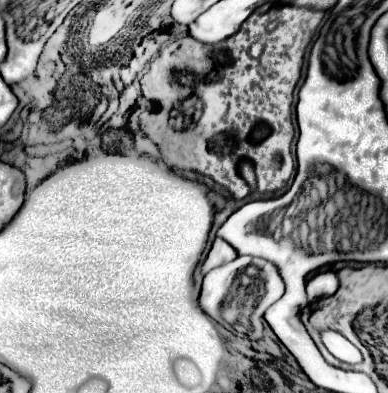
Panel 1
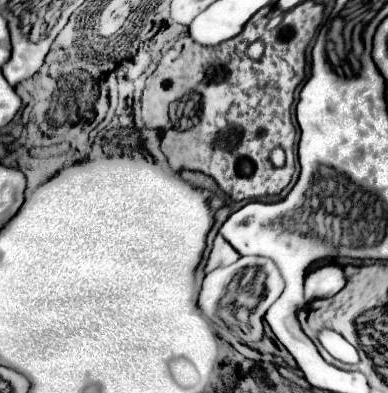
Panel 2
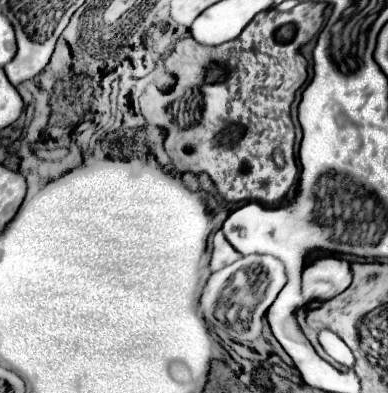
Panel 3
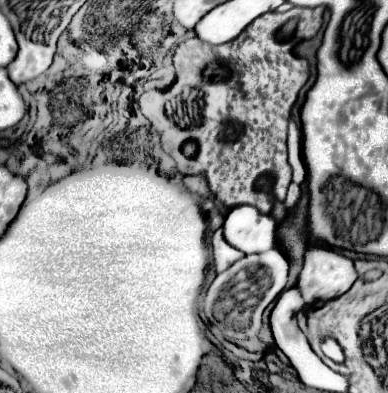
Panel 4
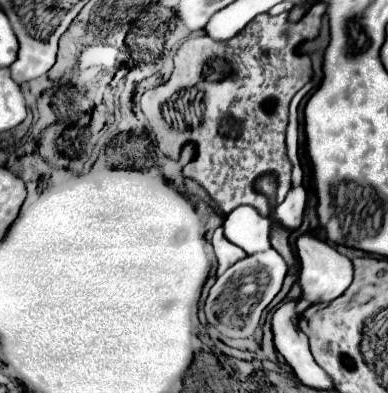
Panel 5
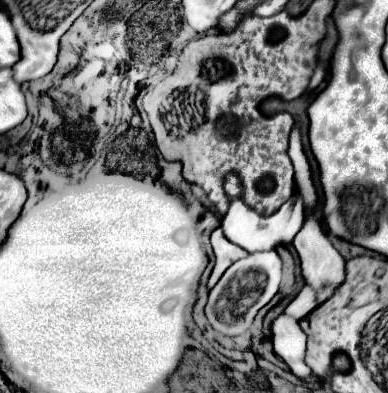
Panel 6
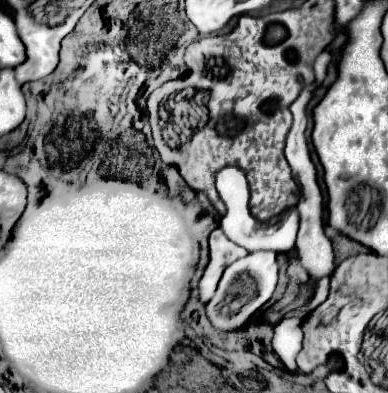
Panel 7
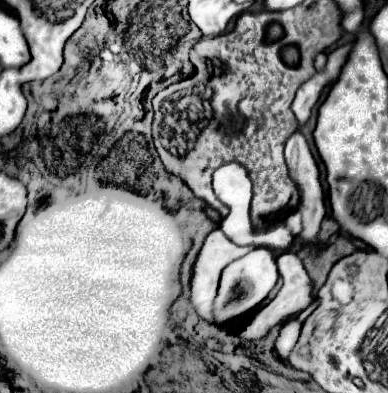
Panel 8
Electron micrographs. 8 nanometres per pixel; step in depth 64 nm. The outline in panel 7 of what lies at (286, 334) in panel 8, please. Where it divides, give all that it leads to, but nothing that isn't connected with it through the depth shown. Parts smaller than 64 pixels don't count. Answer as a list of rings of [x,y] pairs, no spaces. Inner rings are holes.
[[[282,318],[274,326],[272,348],[290,372],[298,372],[296,356],[302,350],[302,338],[304,338],[304,334],[302,334],[302,328],[300,328],[300,320]]]

